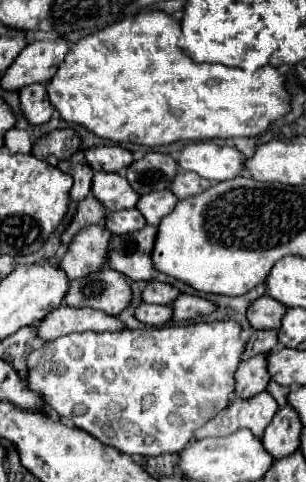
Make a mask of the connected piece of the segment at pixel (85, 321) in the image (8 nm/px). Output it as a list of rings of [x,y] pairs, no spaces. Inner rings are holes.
[[[58,306],[40,320],[36,334],[44,342],[48,342],[72,332],[84,332],[84,330],[108,332],[108,330],[122,330],[122,328],[124,326],[118,318],[106,316],[104,312],[94,312],[90,308]]]

